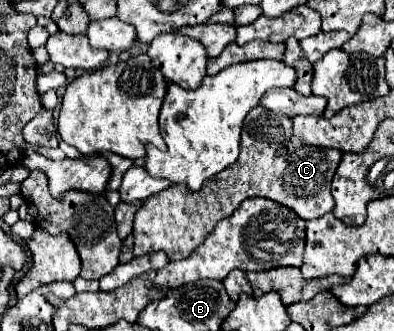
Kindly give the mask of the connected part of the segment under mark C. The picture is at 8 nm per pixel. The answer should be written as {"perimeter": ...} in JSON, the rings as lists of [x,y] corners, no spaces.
{"perimeter":[[[256,106],[244,120],[240,142],[244,146],[232,166],[206,180],[198,192],[186,190],[184,184],[172,184],[164,192],[144,200],[134,218],[134,256],[164,250],[170,260],[188,258],[222,218],[230,216],[242,200],[254,196],[274,200],[294,210],[302,220],[314,220],[332,212],[334,198],[330,194],[330,182],[342,152],[334,148],[304,146],[292,154],[288,152],[278,156],[274,152],[274,138],[288,138],[290,130],[292,120],[288,116],[280,116]]]}

